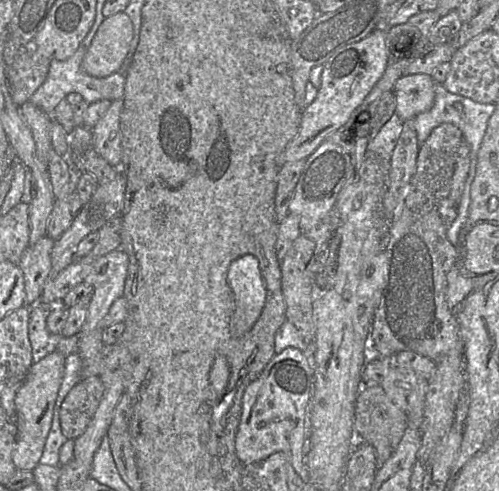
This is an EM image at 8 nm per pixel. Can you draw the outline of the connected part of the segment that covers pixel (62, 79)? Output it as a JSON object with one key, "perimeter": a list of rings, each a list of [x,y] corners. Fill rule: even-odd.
{"perimeter":[[[88,32],[76,52],[67,60],[51,59],[47,78],[29,99],[32,104],[52,115],[57,104],[71,92],[79,93],[88,104],[104,99],[114,101],[124,97],[126,83],[124,72],[119,70],[107,77],[97,78],[88,75],[82,69],[82,60],[96,32]]]}

